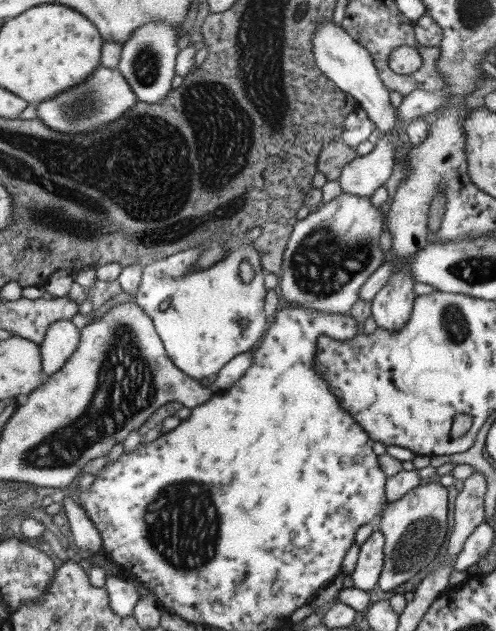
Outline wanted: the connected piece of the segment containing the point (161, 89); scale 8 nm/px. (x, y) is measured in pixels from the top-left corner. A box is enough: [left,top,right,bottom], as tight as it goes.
[118,21,182,104]

